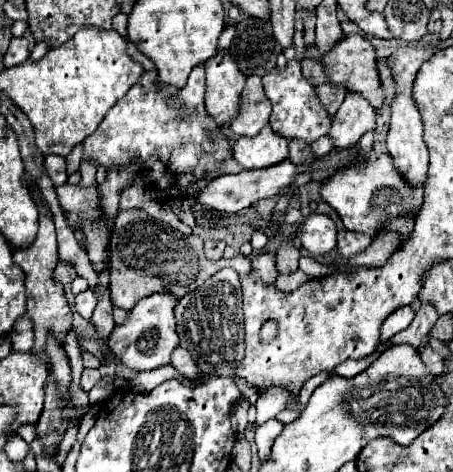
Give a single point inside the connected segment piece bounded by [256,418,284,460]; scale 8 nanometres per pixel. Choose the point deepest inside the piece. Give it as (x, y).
(265, 433)

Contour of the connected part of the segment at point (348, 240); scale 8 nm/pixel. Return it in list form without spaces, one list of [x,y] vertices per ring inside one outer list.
[[[340,232],[338,234],[338,252],[342,258],[352,258],[360,252],[364,252],[372,244],[372,236],[360,234],[360,232]]]

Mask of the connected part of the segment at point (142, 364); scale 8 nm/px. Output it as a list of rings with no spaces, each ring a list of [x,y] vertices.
[[[156,292],[140,300],[130,310],[126,322],[122,326],[116,326],[110,334],[108,344],[114,356],[134,370],[154,370],[164,364],[170,364],[172,352],[176,350],[176,346],[180,346],[180,340],[176,334],[176,318],[174,318],[176,304],[178,304],[178,298],[168,292]]]

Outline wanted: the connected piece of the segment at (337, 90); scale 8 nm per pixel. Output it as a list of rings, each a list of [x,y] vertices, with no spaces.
[[[322,84],[322,86],[316,86],[316,94],[322,102],[322,106],[328,110],[330,116],[336,114],[336,110],[340,108],[344,96],[346,96],[346,90],[342,86],[336,86],[336,84]]]

